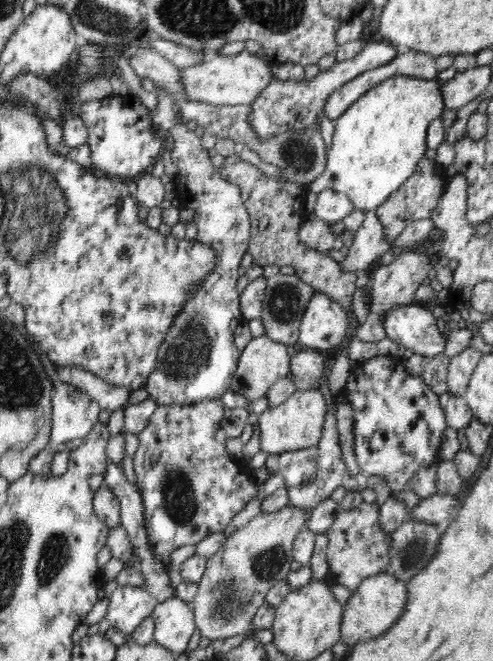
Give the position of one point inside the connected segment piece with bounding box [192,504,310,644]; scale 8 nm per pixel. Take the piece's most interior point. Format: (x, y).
(237, 578)

